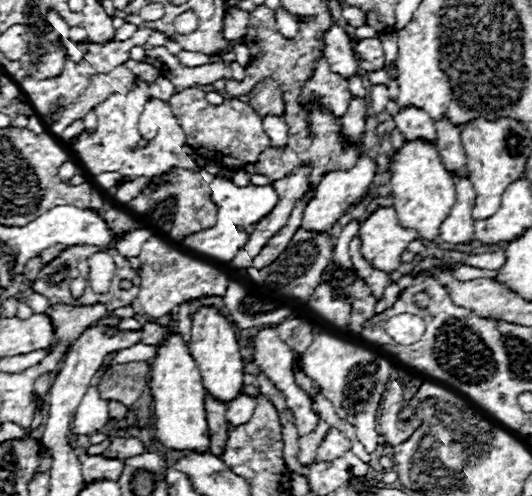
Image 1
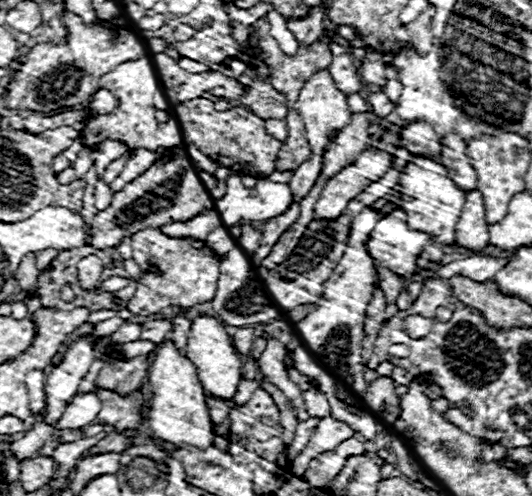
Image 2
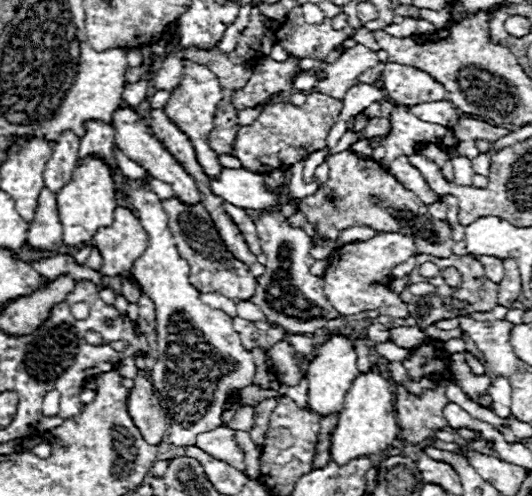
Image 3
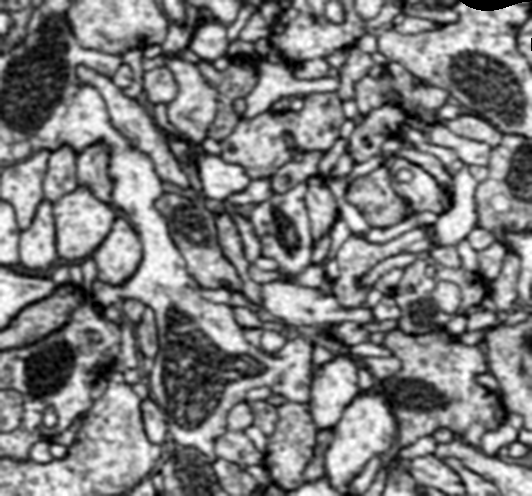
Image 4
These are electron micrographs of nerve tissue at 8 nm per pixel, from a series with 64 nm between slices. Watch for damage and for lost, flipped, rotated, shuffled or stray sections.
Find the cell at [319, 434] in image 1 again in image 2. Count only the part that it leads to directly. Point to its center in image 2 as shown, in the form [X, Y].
[303, 433]

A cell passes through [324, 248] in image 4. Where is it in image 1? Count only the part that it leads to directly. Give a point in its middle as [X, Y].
[172, 207]

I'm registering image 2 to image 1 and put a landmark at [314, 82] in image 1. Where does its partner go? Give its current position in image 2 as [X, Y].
[314, 91]

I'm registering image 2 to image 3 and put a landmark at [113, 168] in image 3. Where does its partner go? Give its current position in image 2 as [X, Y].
[405, 177]

